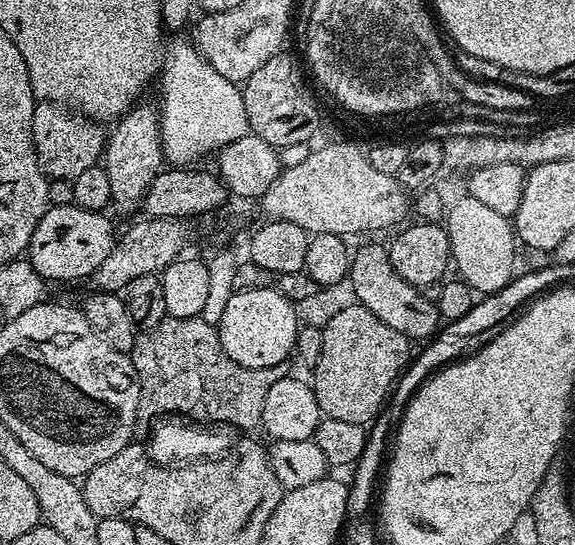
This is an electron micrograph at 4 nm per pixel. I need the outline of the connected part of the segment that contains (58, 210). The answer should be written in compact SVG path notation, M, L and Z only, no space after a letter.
M74 202L58 207L50 206L43 213L29 242L27 258L35 273L54 284L73 283L76 279L88 280L95 269L103 265L103 260L107 253L111 253L115 242L113 223L107 216L105 211L88 211Z

